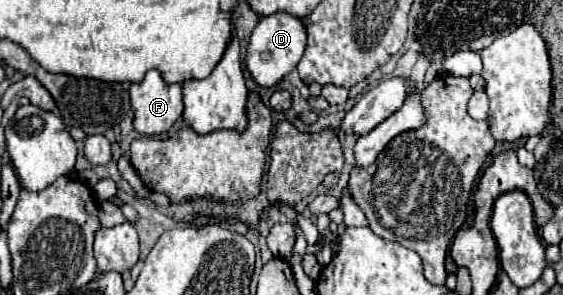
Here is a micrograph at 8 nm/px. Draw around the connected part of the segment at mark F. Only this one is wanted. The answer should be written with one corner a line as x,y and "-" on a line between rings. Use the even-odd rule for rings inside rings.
151,70
141,84
131,84
131,108
135,112
133,128
143,136
159,136
183,114
181,84
165,84
157,70

